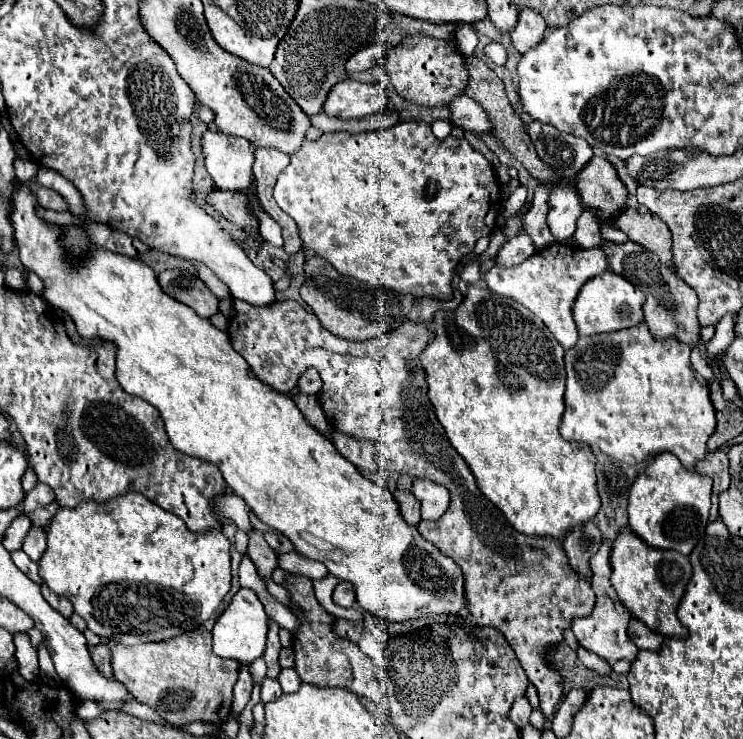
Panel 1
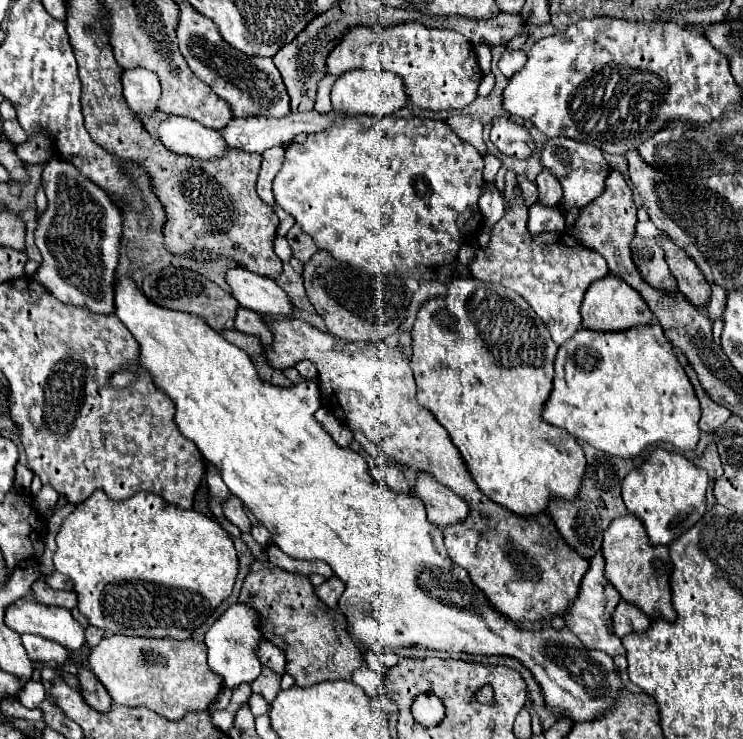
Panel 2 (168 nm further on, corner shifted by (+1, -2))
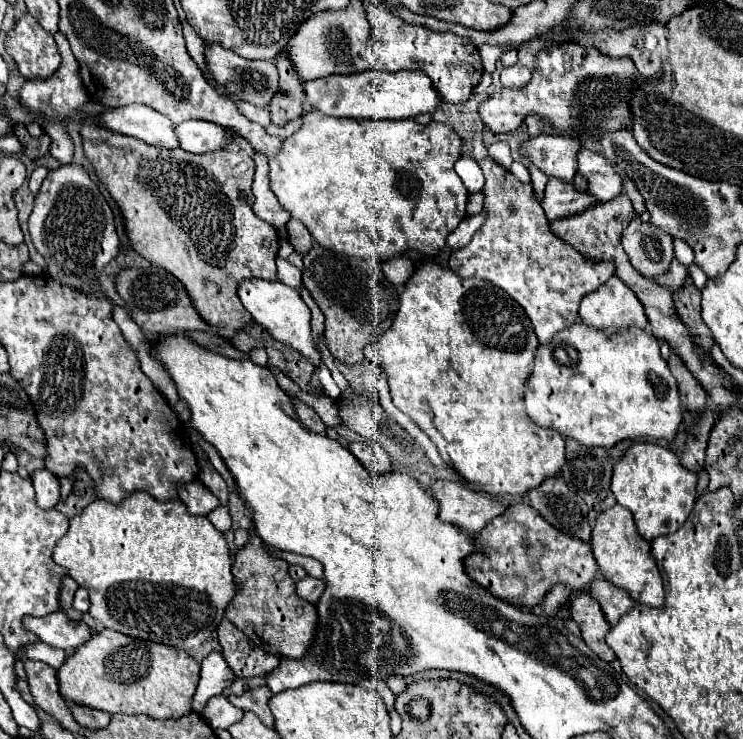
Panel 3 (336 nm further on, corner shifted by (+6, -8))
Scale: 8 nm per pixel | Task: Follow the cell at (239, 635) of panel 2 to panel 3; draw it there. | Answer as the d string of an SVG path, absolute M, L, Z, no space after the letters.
M211 652L201 664L201 680L193 694L191 708L201 714L207 700L211 696L221 694L231 684L231 680L233 680L233 672L229 670L225 658L219 652Z

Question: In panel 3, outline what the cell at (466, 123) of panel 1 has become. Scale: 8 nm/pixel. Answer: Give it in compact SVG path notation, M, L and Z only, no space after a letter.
M541 134L531 138L521 152L547 176L571 182L577 174L577 154L581 148L581 142L573 142L569 136Z

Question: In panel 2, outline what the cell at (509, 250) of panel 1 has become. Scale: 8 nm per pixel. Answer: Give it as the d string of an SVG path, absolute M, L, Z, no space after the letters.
M534 204L528 210L528 232L530 234L542 234L542 232L564 232L564 212L554 206L546 208L542 204Z

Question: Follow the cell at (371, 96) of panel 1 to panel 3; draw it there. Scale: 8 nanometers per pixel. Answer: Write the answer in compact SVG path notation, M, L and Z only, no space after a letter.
M365 70L349 76L327 76L309 80L303 84L305 98L315 110L325 116L347 116L347 118L381 118L401 120L417 114L435 112L441 104L431 78L421 70L399 70L399 72L377 72Z

